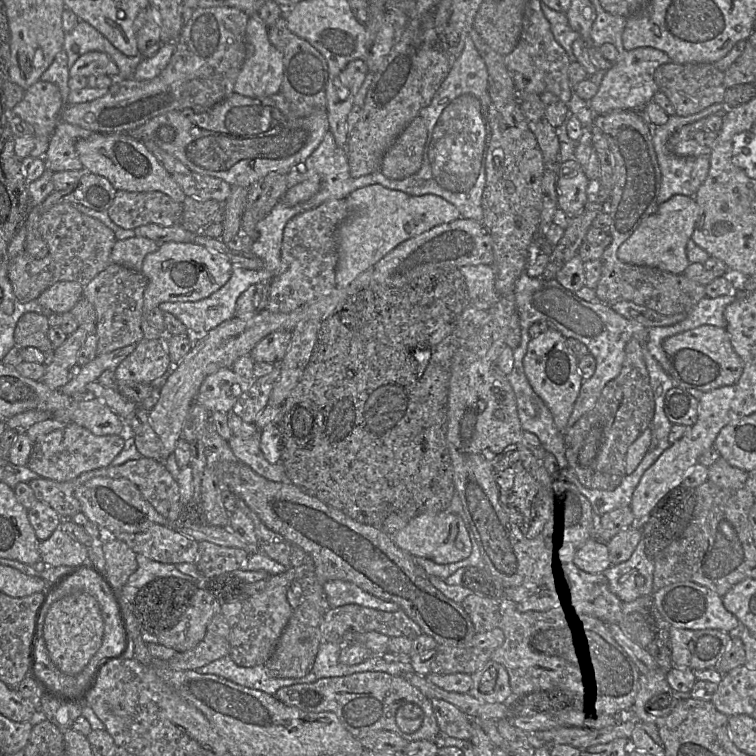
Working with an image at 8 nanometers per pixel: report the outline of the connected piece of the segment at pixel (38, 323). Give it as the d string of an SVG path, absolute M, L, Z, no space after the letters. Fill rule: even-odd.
M36 312L23 314L15 327L15 346L21 348L35 347L46 356L51 356L54 348L48 337L50 328L48 317Z

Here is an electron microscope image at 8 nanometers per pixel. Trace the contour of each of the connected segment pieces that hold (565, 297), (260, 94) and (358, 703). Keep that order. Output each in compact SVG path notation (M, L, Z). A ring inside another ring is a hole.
M522 273L516 281L514 294L521 332L529 334L529 328L533 323L546 322L550 327L558 330L565 338L575 339L584 344L589 354L596 360L594 374L590 379L583 381L581 385L573 411L567 422L566 432L595 406L606 384L620 374L625 360L626 344L631 339L636 339L642 344L650 385L654 395L655 412L650 424L651 443L649 449L632 475L627 475L627 478L624 479L624 483L632 482L633 484L635 480L637 481L642 476L647 466L652 466L670 446L668 437L673 424L668 420L664 412L664 401L666 393L675 385L667 373L669 372L669 361L662 346L664 340L703 325L726 329L727 321L724 312L726 307L736 299L736 295L717 298L705 297L696 304L684 320L672 326L646 328L637 322L624 318L615 312L611 306L600 301L586 302L578 298L574 292L565 289L555 279L546 280L541 277L530 277L526 273Z
M258 15L249 16L245 40L246 58L236 79L233 92L251 98L264 98L280 92L284 74L283 55L270 43L268 27Z
M367 671L341 677L325 677L312 683L281 687L274 697L305 712L333 712L356 738L386 730L409 742L417 740L434 742L440 734L430 699L412 686L404 676Z

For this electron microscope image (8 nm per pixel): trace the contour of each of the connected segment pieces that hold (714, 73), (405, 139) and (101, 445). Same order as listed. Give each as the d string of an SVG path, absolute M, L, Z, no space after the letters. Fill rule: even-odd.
M669 62L655 71L655 81L675 107L679 116L696 114L713 104L724 102L726 90L725 73L712 63L676 64Z
M417 116L386 151L380 171L395 180L417 173L422 166L427 135L424 120Z
M68 423L66 427L41 436L33 443L27 467L42 478L66 482L83 473L110 466L124 445L122 435L97 436L85 427Z

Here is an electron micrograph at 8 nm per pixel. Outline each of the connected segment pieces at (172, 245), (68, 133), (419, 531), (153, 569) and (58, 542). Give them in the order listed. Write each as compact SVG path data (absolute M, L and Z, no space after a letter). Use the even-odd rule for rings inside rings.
M166 242L145 256L141 272L148 280L144 292L142 331L144 339L153 340L163 337L147 320L147 313L158 308L163 302L188 302L204 299L227 283L234 265L217 252L194 243Z
M60 120L50 135L49 146L44 155L47 168L52 172L83 170L75 143L94 133L96 132Z
M448 511L416 515L405 527L390 536L400 549L410 555L425 558L437 564L460 561L468 557L472 550L463 518Z
M137 554L136 560L138 564L137 569L132 575L130 575L127 584L138 589L158 577L175 577L188 582L189 580L197 580L190 575L180 572L176 568L176 565L173 564L157 562L148 559L141 554Z
M57 528L46 540L40 541L41 562L47 566L78 568L88 563L89 548Z

